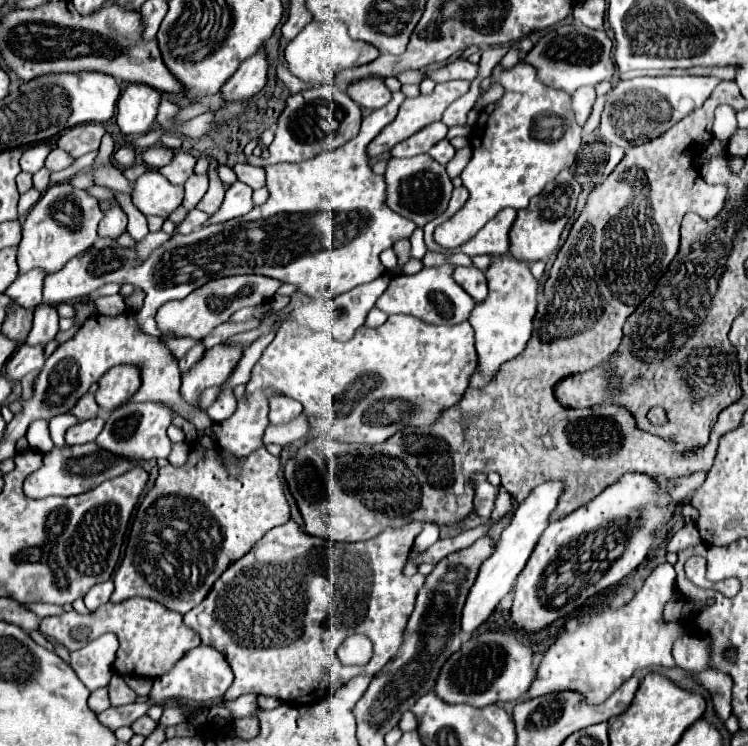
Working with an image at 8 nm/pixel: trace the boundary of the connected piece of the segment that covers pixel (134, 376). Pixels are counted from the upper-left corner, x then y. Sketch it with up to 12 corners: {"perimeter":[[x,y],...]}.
{"perimeter":[[134,364],[110,368],[96,392],[100,408],[112,412],[140,388]]}

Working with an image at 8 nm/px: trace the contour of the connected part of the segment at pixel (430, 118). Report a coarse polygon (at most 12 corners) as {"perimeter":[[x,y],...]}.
{"perimeter":[[466,80],[436,84],[430,96],[406,98],[396,120],[370,142],[368,158],[438,122]]}

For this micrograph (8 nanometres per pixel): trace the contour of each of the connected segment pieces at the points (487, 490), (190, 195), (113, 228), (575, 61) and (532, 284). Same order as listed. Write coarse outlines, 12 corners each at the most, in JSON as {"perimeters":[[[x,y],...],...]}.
{"perimeters":[[[484,474],[476,484],[476,514],[490,518],[496,488]],[[190,176],[184,184],[184,204],[196,208],[208,190],[208,178]],[[120,206],[104,212],[98,234],[118,238],[126,232],[126,214]],[[564,24],[524,60],[542,82],[572,94],[610,80],[606,30]],[[492,256],[488,298],[470,314],[482,388],[532,334],[538,280]]]}

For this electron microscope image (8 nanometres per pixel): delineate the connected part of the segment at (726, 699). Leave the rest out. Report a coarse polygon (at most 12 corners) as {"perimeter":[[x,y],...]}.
{"perimeter":[[706,670],[696,682],[710,692],[716,716],[732,712],[732,678]]}

